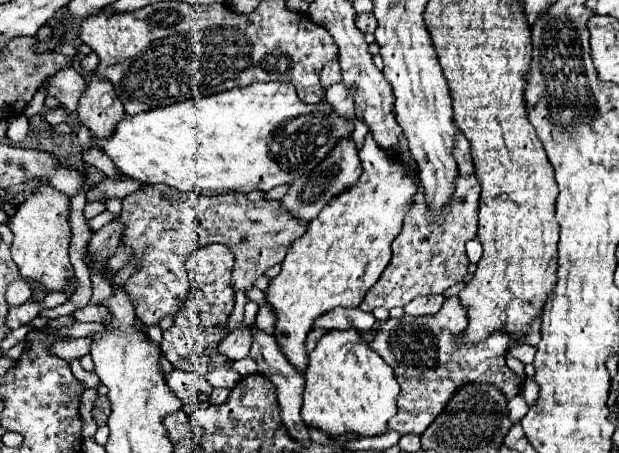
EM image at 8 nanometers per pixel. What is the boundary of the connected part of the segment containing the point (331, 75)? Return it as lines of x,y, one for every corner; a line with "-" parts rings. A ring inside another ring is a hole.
335,58
335,60
329,60
327,66
323,66
321,82
327,88
327,86
331,86
331,84
335,84
339,80
341,80
341,68
339,68
339,58

